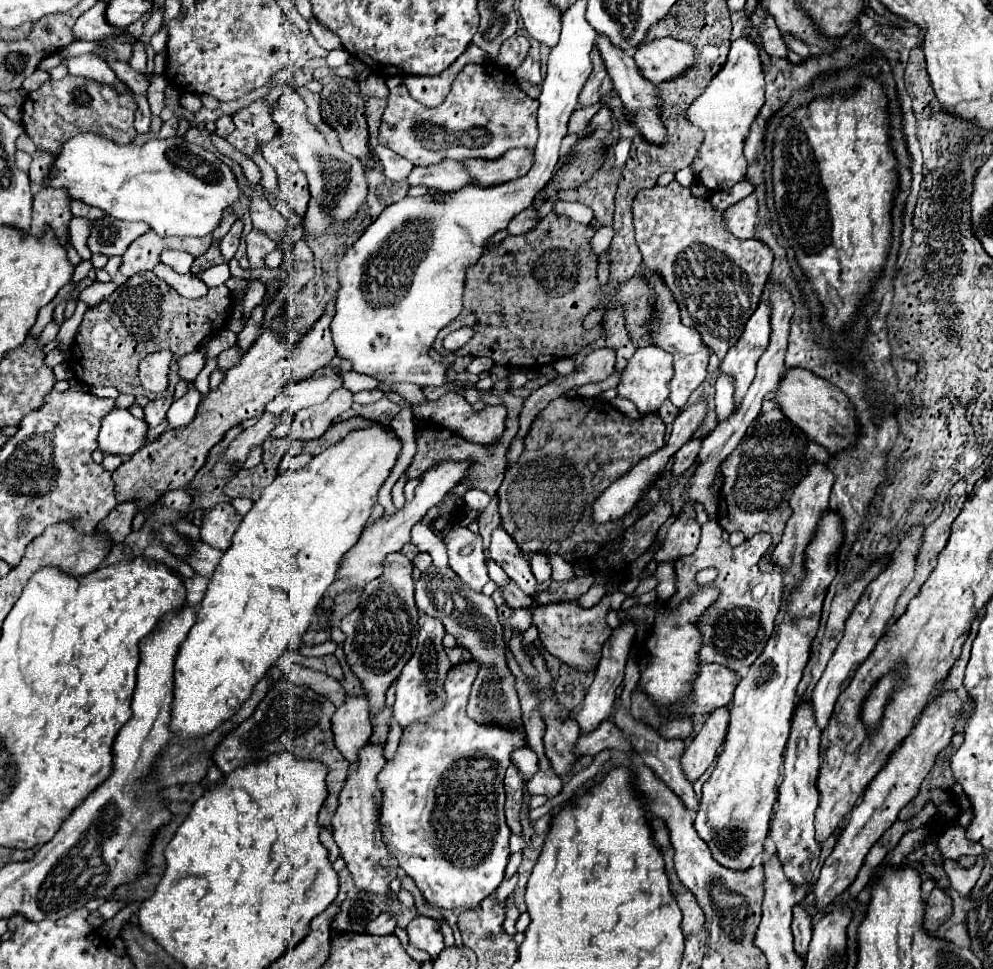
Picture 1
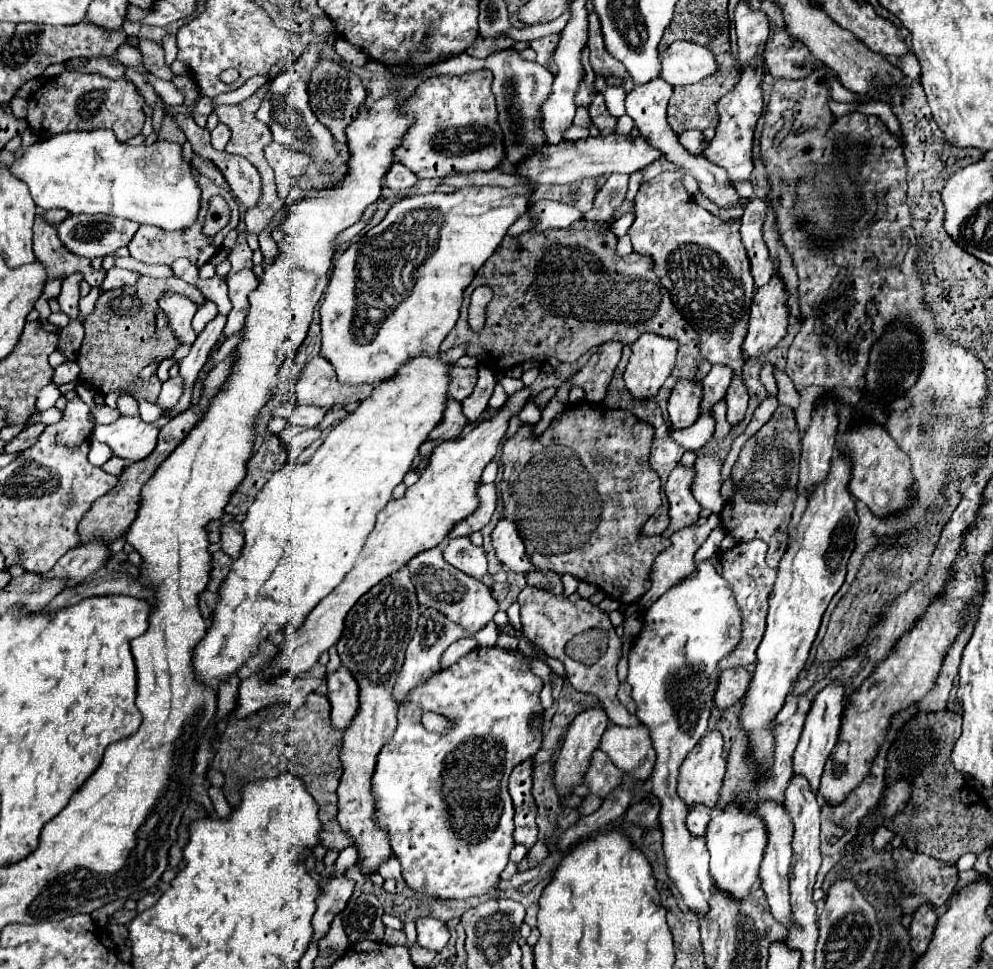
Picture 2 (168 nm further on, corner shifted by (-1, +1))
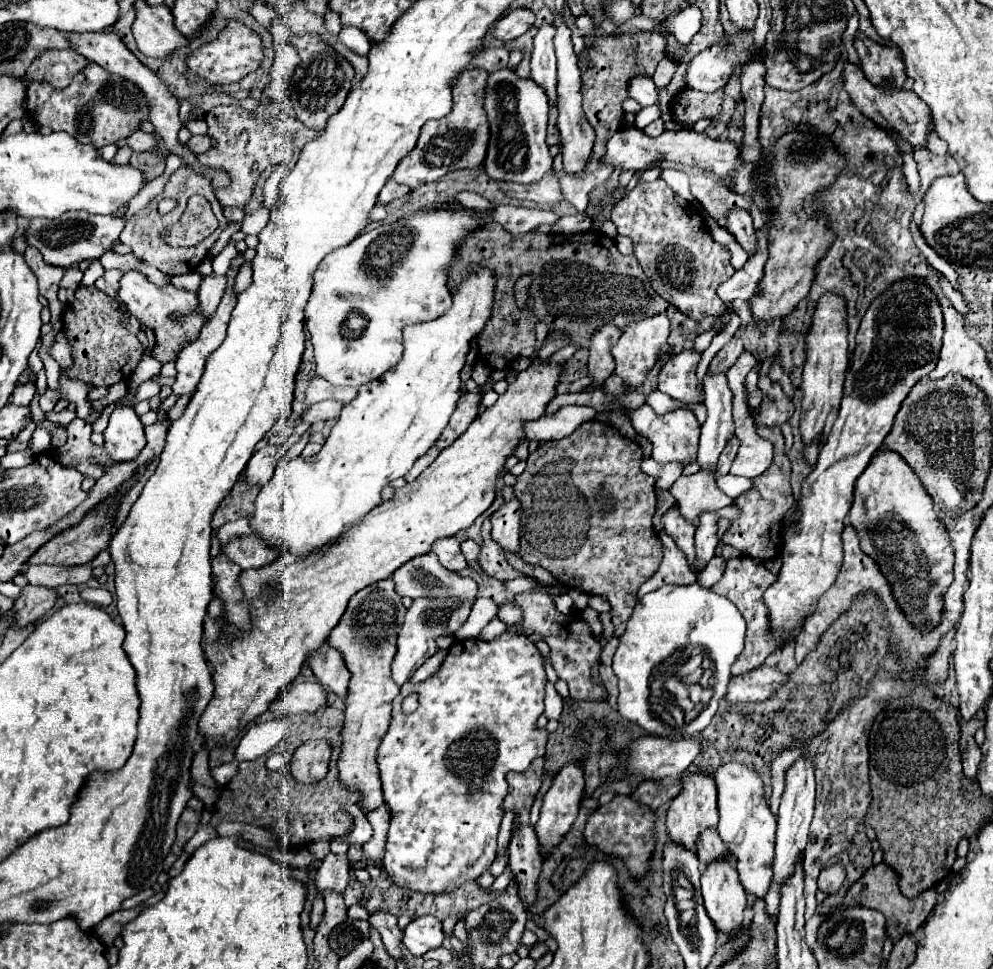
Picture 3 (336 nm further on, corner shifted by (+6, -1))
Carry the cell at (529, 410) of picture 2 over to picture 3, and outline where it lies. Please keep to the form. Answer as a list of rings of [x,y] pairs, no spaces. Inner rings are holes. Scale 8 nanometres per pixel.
[[[564,406],[556,414],[544,414],[524,424],[528,440],[562,440],[570,436],[582,422],[594,420],[596,410],[590,406]]]

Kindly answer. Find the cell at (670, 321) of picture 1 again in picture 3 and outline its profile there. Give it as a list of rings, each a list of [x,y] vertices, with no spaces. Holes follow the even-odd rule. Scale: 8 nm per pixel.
[[[645,403],[636,410],[628,410],[628,416],[632,420],[636,432],[640,432],[642,436],[646,436],[654,450],[652,450],[652,458],[656,462],[682,462],[688,464],[696,458],[698,452],[698,436],[700,436],[700,422],[696,420],[694,412],[690,408],[676,408],[674,412],[668,412],[664,416],[658,416],[653,413],[653,409]]]

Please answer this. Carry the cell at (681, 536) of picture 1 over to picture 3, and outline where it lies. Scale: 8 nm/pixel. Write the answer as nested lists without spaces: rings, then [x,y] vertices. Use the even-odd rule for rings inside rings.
[[[660,532],[660,540],[664,544],[664,560],[660,568],[654,572],[654,576],[640,586],[638,598],[664,584],[692,584],[696,580],[694,572],[688,566],[686,556],[682,556],[682,550],[674,544],[672,536],[668,536],[666,532]]]

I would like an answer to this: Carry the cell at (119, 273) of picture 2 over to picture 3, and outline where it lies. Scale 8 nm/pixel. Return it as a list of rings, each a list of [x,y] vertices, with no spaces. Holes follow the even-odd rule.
[[[126,272],[120,280],[118,288],[118,300],[128,306],[130,314],[134,314],[146,328],[152,328],[156,334],[156,346],[154,346],[154,358],[158,358],[162,364],[176,360],[176,350],[184,340],[196,340],[200,334],[200,328],[204,324],[204,318],[198,312],[198,296],[194,292],[178,290],[174,286],[160,288],[152,284],[144,274],[140,272]]]

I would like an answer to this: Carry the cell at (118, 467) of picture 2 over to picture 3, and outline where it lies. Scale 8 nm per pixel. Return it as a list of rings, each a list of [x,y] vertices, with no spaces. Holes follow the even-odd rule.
[[[76,417],[67,428],[68,440],[62,448],[58,448],[58,460],[64,466],[74,466],[84,476],[98,478],[106,472],[106,468],[110,468],[110,464],[114,464],[102,448],[92,446],[92,426],[84,419]],[[90,458],[95,458],[96,464],[92,464]]]

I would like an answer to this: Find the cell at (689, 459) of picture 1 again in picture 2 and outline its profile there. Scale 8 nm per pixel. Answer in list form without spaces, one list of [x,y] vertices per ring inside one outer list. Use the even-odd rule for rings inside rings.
[[[677,464],[675,470],[669,474],[665,494],[669,498],[669,530],[679,530],[691,526],[699,520],[701,506],[697,506],[693,494],[689,494],[689,482],[693,480],[693,468]]]

